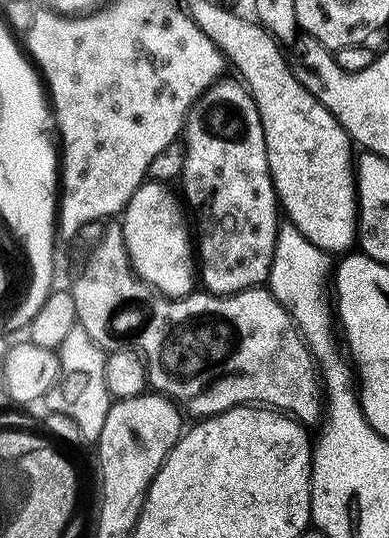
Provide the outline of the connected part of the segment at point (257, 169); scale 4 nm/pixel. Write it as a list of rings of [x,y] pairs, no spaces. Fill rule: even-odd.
[[[228,80],[217,81],[204,94],[204,98],[192,107],[192,114],[188,116],[188,124],[184,126],[182,134],[185,152],[183,200],[194,222],[198,277],[203,288],[214,297],[229,297],[267,286],[268,276],[274,267],[274,251],[282,224],[280,198],[272,182],[262,115],[247,88],[239,80]]]

